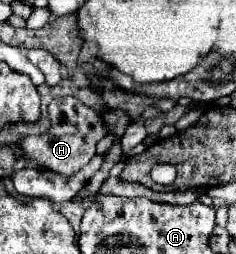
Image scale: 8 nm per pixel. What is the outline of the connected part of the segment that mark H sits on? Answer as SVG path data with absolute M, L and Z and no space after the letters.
M76 97L54 99L48 105L48 115L52 121L50 131L46 135L26 137L20 141L18 147L22 149L26 159L36 161L38 165L60 175L74 175L94 157L96 143L106 135L106 127L102 125L100 115L94 109L82 105Z

